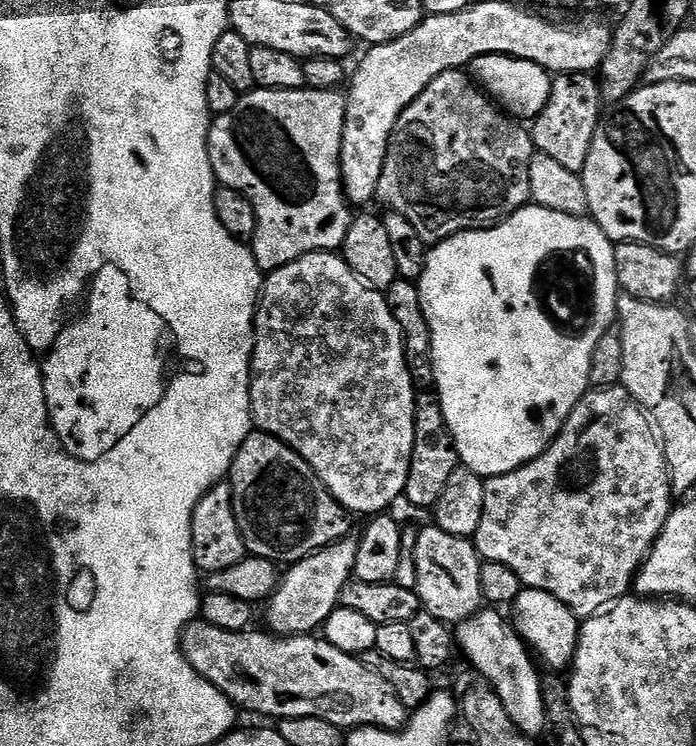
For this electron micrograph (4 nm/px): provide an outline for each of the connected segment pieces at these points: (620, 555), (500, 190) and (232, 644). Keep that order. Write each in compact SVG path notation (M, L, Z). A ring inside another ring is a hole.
M623 386L598 388L585 392L584 397L574 406L562 430L542 455L531 460L529 464L515 468L513 472L489 476L484 480L482 522L478 522L474 543L481 561L508 566L518 576L524 588L542 590L558 598L558 602L562 602L562 606L569 608L578 618L597 616L599 612L633 591L632 579L634 581L637 579L644 560L652 553L654 542L659 538L674 507L672 499L674 499L672 478L668 474L668 464L664 460L664 445L648 413L632 399L631 394Z
M457 70L438 74L406 110L398 118L398 122L392 131L392 137L388 143L388 153L386 154L386 166L382 170L382 178L378 178L378 190L376 191L376 200L385 204L388 212L397 212L418 230L418 238L422 238L425 245L441 244L446 238L457 236L460 232L473 232L476 228L491 228L492 225L500 223L508 216L512 216L525 207L531 201L532 194L530 188L530 166L534 155L534 145L532 142L532 133L523 123L517 122L513 117L505 114L477 85L474 83L471 75L467 71Z
M195 619L192 623L187 624L183 632L180 633L180 649L184 651L186 662L190 662L190 666L194 666L194 670L198 670L198 674L202 674L202 678L206 678L216 688L221 688L227 694L228 699L241 709L249 708L252 712L261 712L264 716L276 716L280 720L289 720L290 718L322 718L326 722L330 722L336 728L351 730L353 728L386 728L389 730L399 730L408 723L410 709L401 702L398 694L394 694L394 686L390 686L390 682L386 682L386 678L382 678L382 674L378 674L374 670L370 670L364 665L363 659L358 656L351 656L342 650L338 650L338 646L330 646L330 642L321 638L316 634L307 636L277 636L269 634L267 631L249 630L247 632L231 632L230 630L218 630L218 626L210 626L205 620Z

